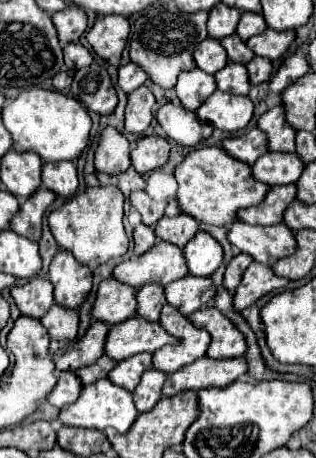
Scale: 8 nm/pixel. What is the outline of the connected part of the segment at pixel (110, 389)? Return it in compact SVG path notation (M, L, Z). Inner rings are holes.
M107 378L93 382L91 386L83 386L79 400L75 400L71 406L63 406L59 410L59 422L63 426L75 426L75 428L95 428L95 430L105 430L105 428L115 428L117 432L127 432L131 424L137 418L137 408L133 404L133 394L129 390L123 390L121 386L115 386Z

